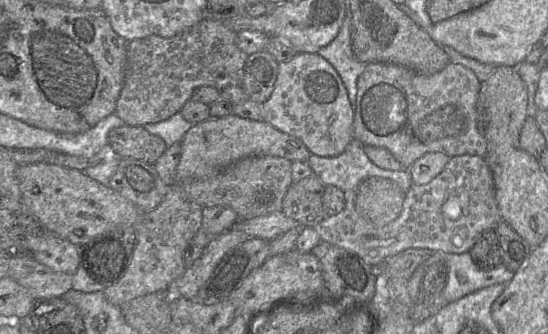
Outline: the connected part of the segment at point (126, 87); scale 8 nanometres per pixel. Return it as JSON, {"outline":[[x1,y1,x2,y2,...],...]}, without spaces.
{"outline":[[202,18,198,23,191,26,190,28,184,30,183,32,173,36,173,37,160,37,157,35,149,35,143,38,134,39,127,43,127,58,126,58,126,75,123,87,121,89,119,98,117,100,116,109,114,114,116,114,126,125,130,126,144,126,149,123,157,123,168,119,177,112,180,112,183,105,191,99,193,91,201,86,211,86,217,88,221,91,226,86,237,85,242,86,243,76,244,76,244,65,247,60,247,55,243,52,236,44,236,33,226,27,223,22,219,20,212,20,207,18]]}

